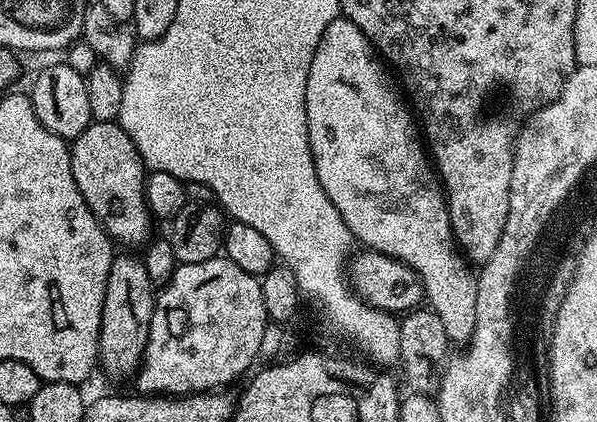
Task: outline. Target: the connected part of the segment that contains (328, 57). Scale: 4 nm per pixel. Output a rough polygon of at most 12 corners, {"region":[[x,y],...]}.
{"region":[[352,20],[306,85],[316,176],[365,249],[415,270],[460,346],[478,280],[415,115]]}

